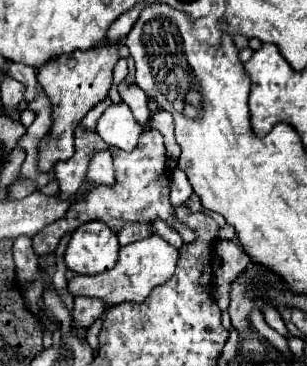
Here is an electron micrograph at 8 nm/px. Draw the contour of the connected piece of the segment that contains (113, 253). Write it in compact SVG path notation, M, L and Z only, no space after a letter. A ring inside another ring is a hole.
M101 221L81 225L69 239L65 249L65 265L77 275L97 275L117 263L117 235Z

